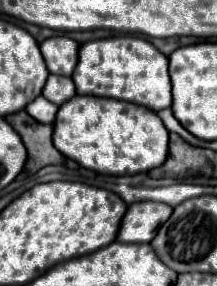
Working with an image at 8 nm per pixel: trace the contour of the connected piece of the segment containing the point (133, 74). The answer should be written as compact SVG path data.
M121 35L87 41L79 49L79 63L71 75L79 95L97 95L143 105L151 111L171 107L171 81L167 57L141 37Z

